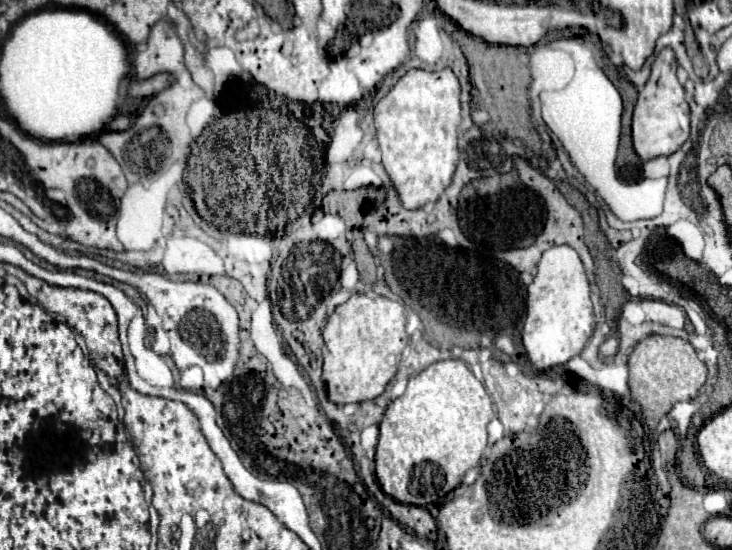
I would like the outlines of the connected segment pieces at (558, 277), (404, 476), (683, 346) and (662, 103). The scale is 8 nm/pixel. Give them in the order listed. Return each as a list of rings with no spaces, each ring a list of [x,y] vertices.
[[[554,246],[542,254],[534,282],[528,286],[522,342],[536,370],[566,364],[578,356],[594,332],[594,312],[586,270],[570,246]]]
[[[444,360],[430,364],[418,376],[410,378],[406,392],[396,398],[380,422],[380,442],[376,450],[376,478],[382,490],[404,504],[426,506],[454,490],[464,472],[478,466],[486,452],[486,426],[494,418],[490,396],[482,382],[462,360]]]
[[[650,334],[644,340],[640,340],[628,356],[628,368],[628,384],[632,398],[642,406],[644,420],[650,428],[654,428],[660,422],[660,418],[664,418],[672,410],[676,402],[696,398],[698,390],[706,382],[706,366],[698,360],[692,344],[674,336]]]
[[[664,48],[652,62],[652,72],[646,86],[640,90],[634,118],[632,118],[632,140],[636,154],[646,162],[658,156],[670,156],[682,148],[690,136],[690,108],[684,100],[684,88],[676,78],[676,56],[672,48]]]

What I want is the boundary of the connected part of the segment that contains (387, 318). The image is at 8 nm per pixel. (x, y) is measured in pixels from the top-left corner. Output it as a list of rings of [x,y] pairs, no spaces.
[[[354,294],[346,304],[338,306],[328,318],[324,330],[324,374],[328,400],[334,404],[350,404],[378,398],[386,384],[394,378],[402,350],[408,346],[406,310],[400,302],[384,296]]]

